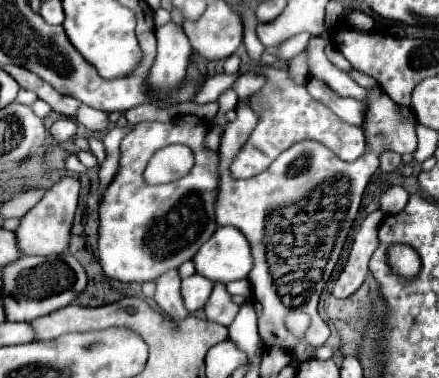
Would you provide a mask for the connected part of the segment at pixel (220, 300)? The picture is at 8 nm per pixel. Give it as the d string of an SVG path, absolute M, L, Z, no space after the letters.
M215 283L213 293L209 297L209 301L205 303L205 315L209 321L213 323L221 323L221 325L231 325L231 321L235 319L239 311L239 305L235 305L231 301L231 295L227 291L227 287L223 283Z

